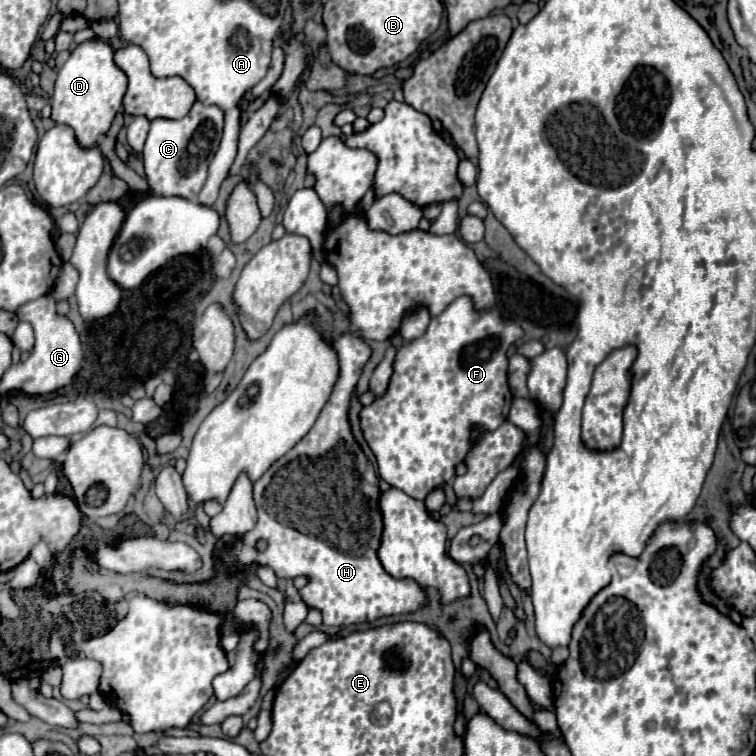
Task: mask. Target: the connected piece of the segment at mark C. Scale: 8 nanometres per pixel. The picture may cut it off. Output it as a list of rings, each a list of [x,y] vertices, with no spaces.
[[[195,102],[191,112],[181,120],[157,118],[151,122],[151,130],[143,150],[145,178],[153,196],[179,196],[193,200],[201,192],[207,180],[207,168],[219,148],[223,132],[223,110],[219,106],[205,106]]]

